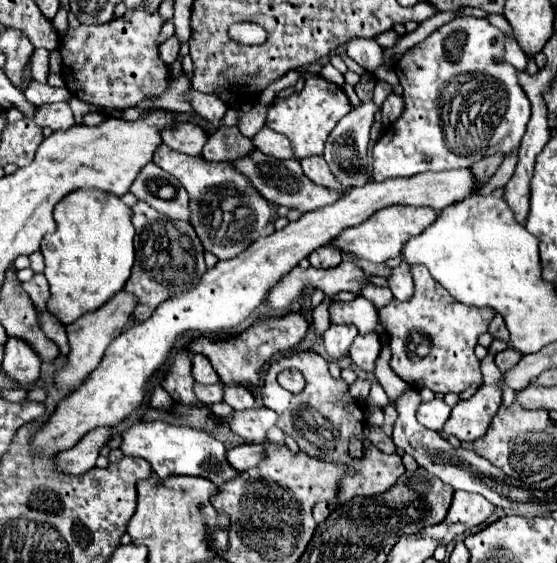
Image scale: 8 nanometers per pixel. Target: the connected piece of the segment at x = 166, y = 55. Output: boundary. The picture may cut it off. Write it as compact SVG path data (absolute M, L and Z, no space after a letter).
M172 36L170 40L166 40L162 46L160 46L160 60L164 60L166 64L172 64L178 56L178 50L180 50L180 42L176 40L176 36Z

